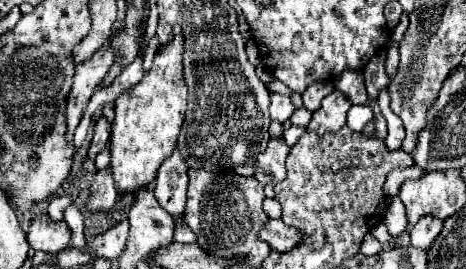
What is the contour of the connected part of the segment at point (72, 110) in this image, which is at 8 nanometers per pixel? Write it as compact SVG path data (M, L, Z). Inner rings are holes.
M108 42L92 56L92 60L80 64L74 72L74 84L70 88L70 96L66 98L66 120L68 120L68 130L66 130L66 140L74 138L74 130L80 122L82 112L88 106L90 96L94 94L98 82L106 76L108 68L112 66L114 56L108 48Z

